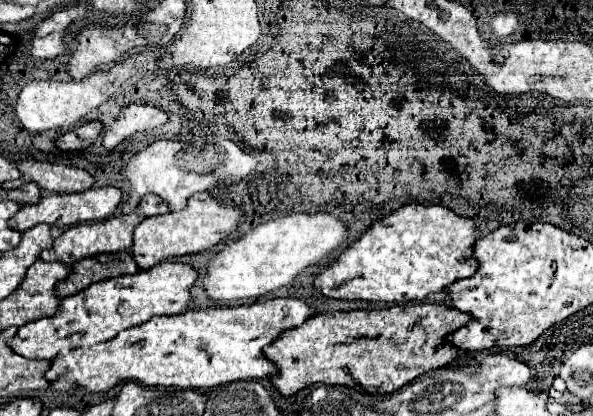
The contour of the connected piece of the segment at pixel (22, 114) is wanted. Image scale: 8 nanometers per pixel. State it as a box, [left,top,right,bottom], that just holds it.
[17,64,117,132]

